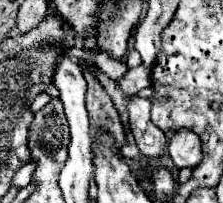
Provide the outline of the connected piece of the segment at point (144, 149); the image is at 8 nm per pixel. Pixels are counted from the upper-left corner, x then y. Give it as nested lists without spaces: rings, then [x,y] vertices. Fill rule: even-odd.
[[[130,96],[128,120],[140,152],[152,158],[160,156],[166,148],[166,136],[160,128],[156,128],[150,122],[150,100],[140,96]]]

